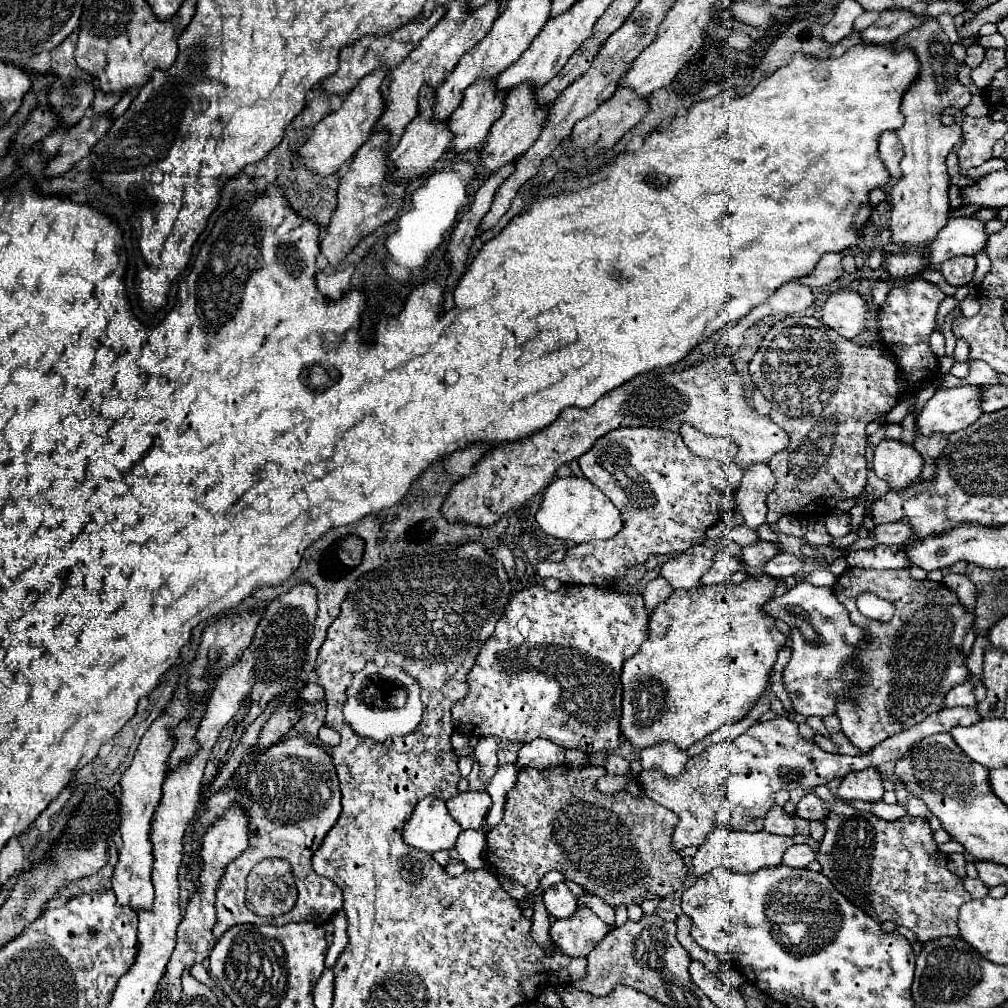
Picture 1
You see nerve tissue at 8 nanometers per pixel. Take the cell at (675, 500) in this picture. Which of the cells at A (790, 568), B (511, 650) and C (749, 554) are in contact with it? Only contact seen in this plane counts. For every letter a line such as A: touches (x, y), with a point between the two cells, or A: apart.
A: apart
B: touches (589, 584)
C: apart

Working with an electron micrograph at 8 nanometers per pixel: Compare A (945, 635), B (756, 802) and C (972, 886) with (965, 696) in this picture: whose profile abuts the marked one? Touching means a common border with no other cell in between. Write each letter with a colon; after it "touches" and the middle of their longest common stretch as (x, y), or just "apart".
A: touches (950, 690)
B: touches (958, 706)
C: apart

